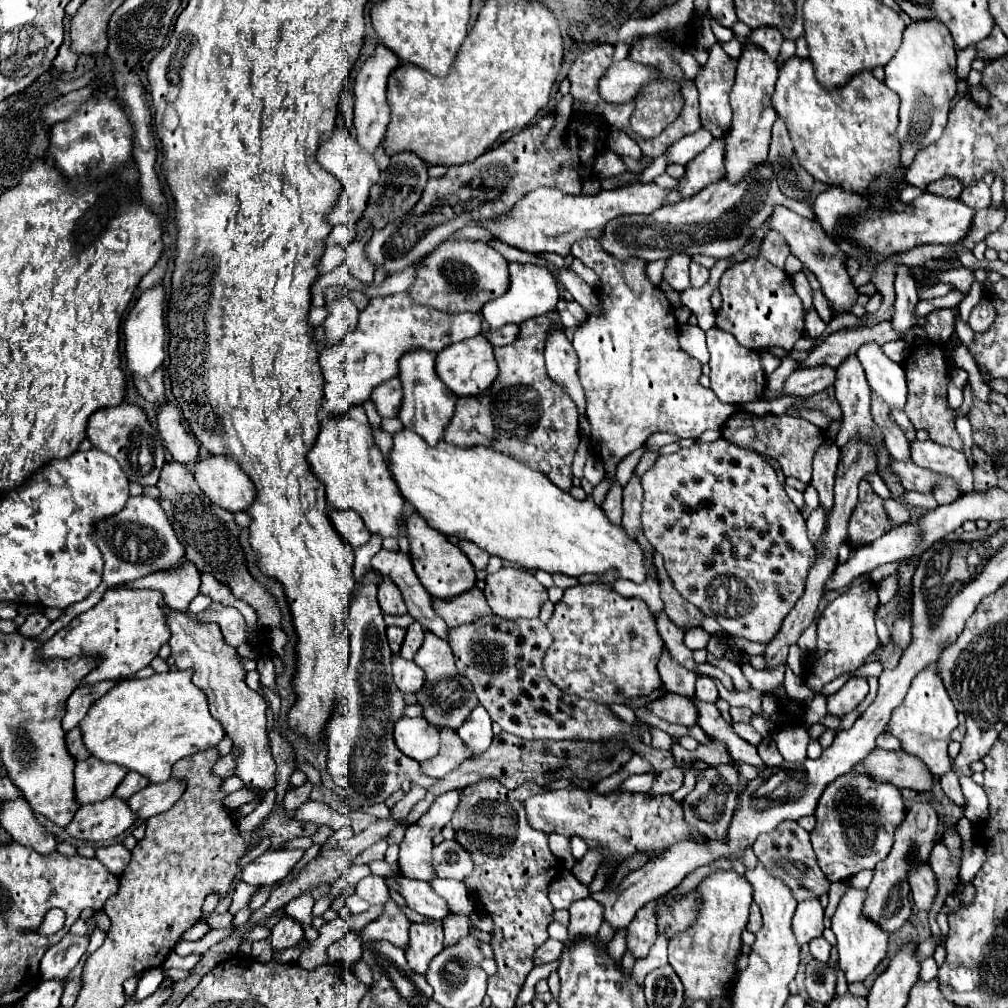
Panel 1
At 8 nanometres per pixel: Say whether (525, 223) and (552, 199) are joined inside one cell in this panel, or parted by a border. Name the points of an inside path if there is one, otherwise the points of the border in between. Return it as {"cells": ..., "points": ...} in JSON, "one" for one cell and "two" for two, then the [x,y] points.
{"cells":"one","points":[[534,213]]}

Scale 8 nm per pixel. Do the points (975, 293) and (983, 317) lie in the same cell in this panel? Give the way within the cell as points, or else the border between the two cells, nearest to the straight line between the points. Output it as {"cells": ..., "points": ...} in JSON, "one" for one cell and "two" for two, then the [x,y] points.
{"cells":"two","points":[[968,323],[969,317],[971,316],[971,311],[975,308],[975,305],[977,305],[977,303],[979,303],[979,301],[985,295]]}

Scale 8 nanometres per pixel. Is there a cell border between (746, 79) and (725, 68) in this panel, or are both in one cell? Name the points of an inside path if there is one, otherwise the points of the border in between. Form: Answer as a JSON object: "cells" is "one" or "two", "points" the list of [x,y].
{"cells":"two","points":[[724,137],[731,130],[733,122],[733,108],[730,104],[730,94],[733,90],[733,85],[735,84],[736,68],[738,65],[738,61]]}

